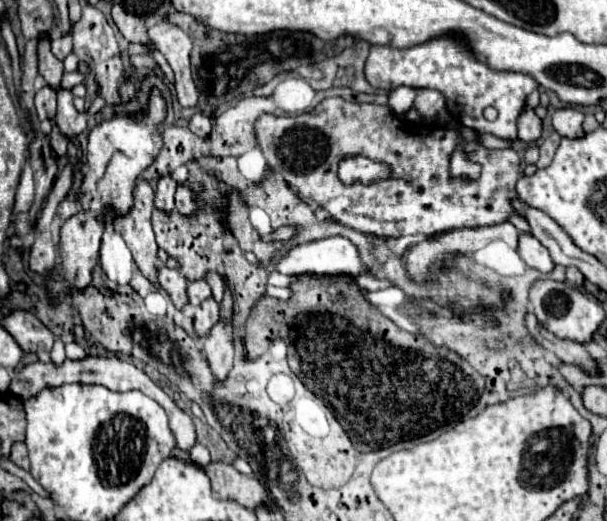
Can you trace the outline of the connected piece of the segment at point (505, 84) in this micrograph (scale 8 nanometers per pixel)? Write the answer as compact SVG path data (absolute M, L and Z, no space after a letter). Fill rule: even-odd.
M441 36L407 50L391 46L371 46L365 64L365 76L373 88L383 90L395 90L399 86L439 90L445 96L449 114L459 124L475 132L493 134L511 142L517 140L517 118L525 108L527 96L539 88L535 80L531 80L531 76L527 74L491 70L489 66L475 60L471 50L467 50L457 38L451 36ZM489 106L499 112L499 116L493 122L489 122L483 116L483 110Z

